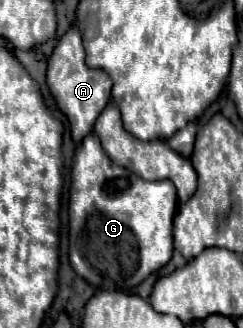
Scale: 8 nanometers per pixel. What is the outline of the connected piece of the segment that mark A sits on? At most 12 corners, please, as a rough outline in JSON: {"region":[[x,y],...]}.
{"region":[[72,25],[46,83],[76,145],[110,101],[112,79],[84,63]]}

